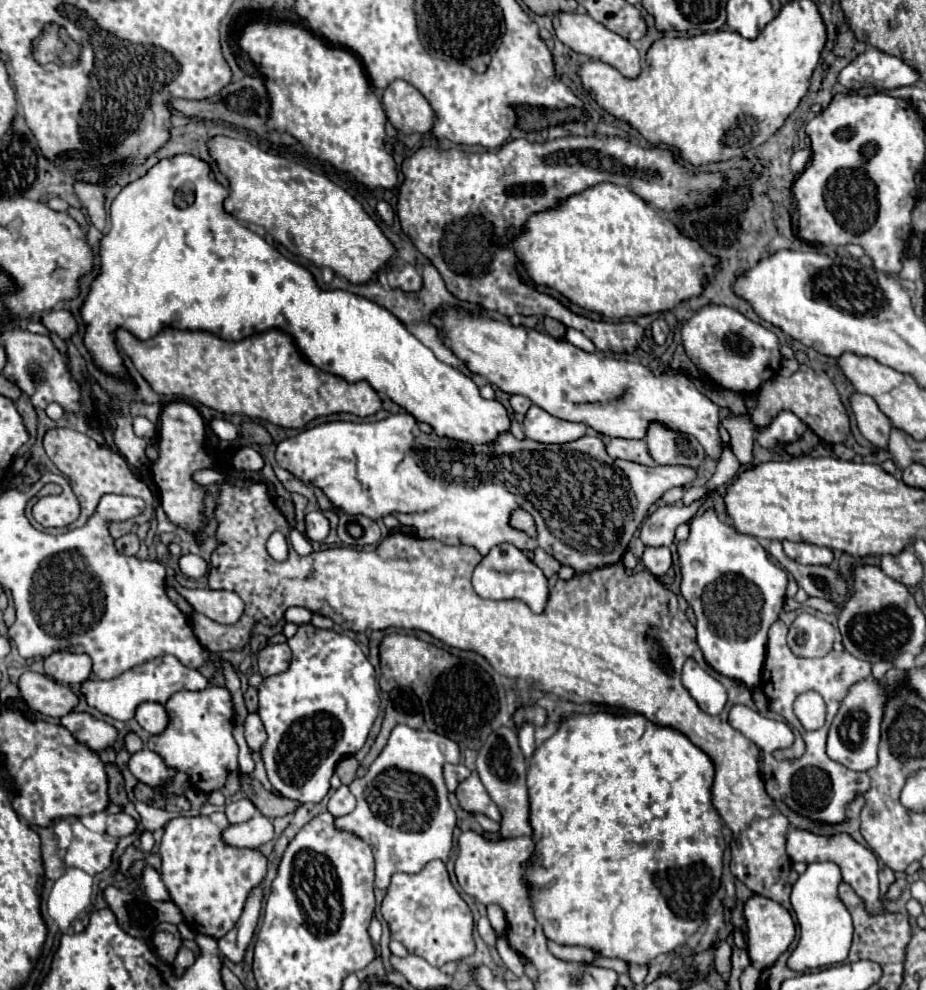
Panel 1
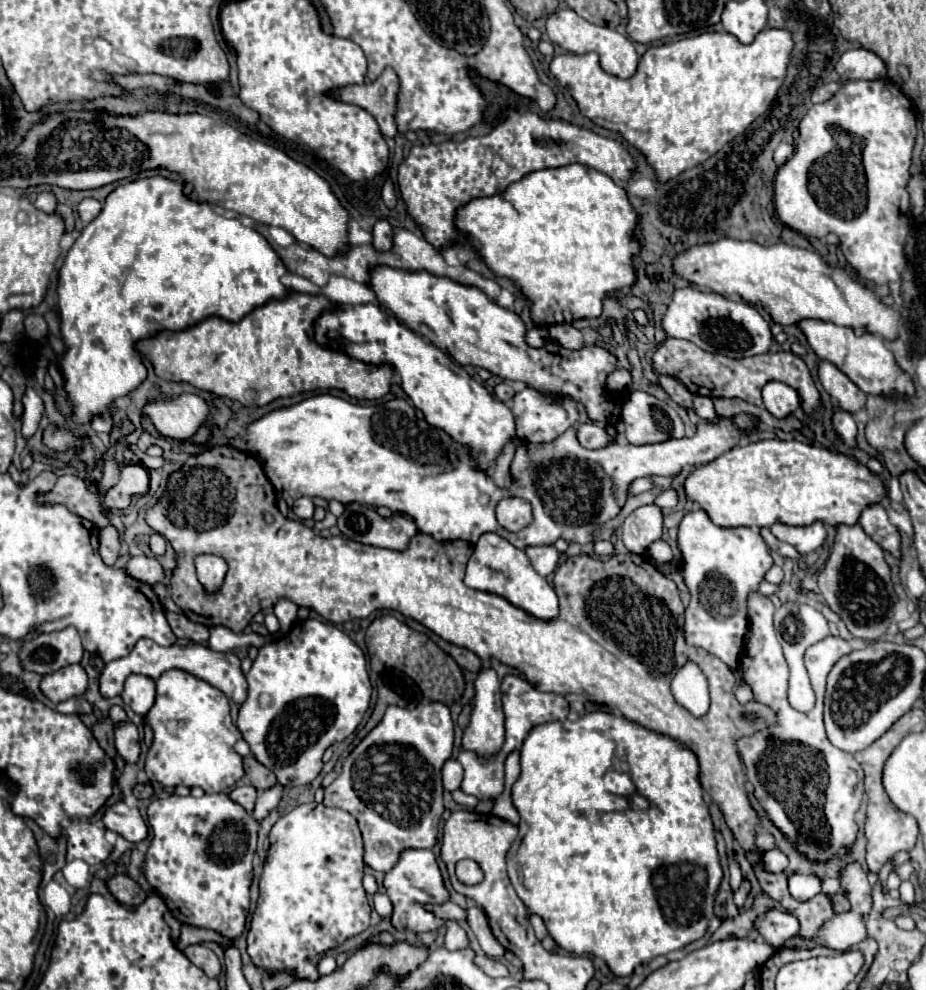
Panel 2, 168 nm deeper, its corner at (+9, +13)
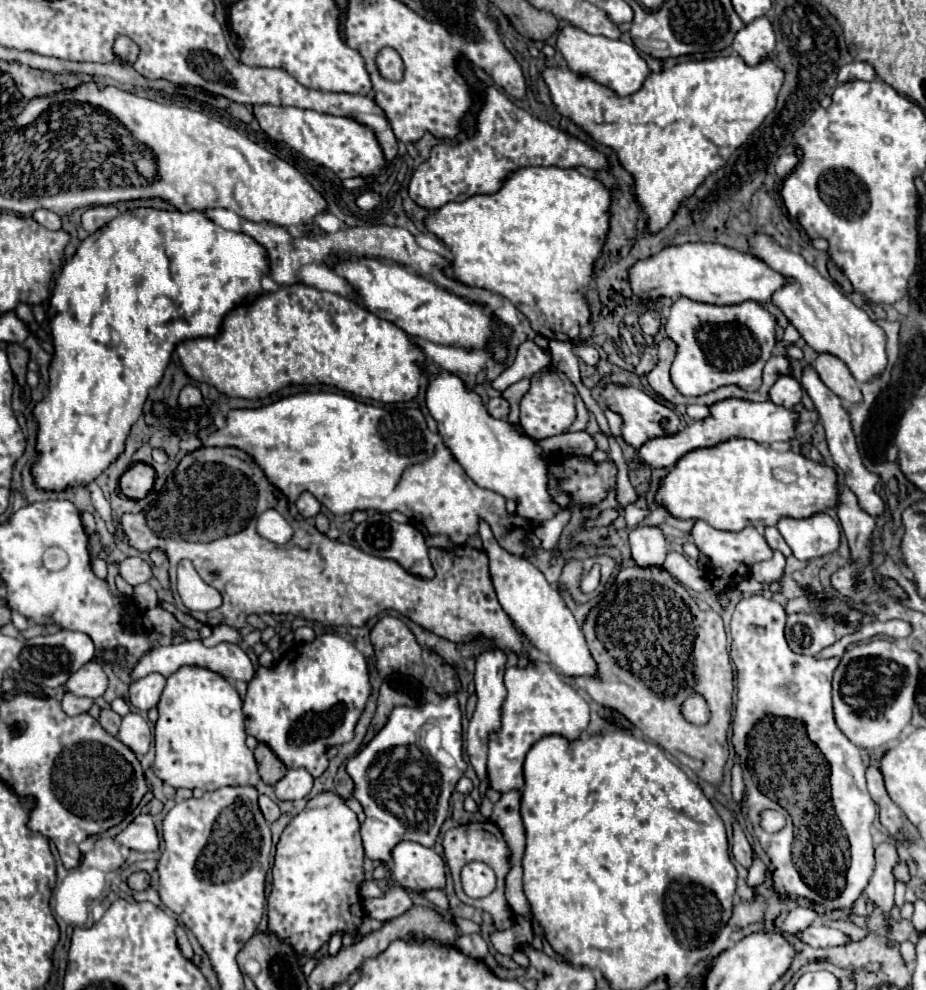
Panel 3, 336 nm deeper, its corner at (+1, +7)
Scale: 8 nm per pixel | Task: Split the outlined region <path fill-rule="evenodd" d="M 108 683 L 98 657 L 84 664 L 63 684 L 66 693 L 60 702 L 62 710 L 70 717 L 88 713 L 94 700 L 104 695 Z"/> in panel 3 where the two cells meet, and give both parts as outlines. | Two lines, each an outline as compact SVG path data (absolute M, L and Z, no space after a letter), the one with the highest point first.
M97 657L91 662L81 666L64 686L65 692L70 692L74 696L92 698L96 700L104 695L108 687L108 678L103 669L102 661Z
M66 692L60 703L65 714L72 717L88 713L94 702L92 698L74 696L74 694Z

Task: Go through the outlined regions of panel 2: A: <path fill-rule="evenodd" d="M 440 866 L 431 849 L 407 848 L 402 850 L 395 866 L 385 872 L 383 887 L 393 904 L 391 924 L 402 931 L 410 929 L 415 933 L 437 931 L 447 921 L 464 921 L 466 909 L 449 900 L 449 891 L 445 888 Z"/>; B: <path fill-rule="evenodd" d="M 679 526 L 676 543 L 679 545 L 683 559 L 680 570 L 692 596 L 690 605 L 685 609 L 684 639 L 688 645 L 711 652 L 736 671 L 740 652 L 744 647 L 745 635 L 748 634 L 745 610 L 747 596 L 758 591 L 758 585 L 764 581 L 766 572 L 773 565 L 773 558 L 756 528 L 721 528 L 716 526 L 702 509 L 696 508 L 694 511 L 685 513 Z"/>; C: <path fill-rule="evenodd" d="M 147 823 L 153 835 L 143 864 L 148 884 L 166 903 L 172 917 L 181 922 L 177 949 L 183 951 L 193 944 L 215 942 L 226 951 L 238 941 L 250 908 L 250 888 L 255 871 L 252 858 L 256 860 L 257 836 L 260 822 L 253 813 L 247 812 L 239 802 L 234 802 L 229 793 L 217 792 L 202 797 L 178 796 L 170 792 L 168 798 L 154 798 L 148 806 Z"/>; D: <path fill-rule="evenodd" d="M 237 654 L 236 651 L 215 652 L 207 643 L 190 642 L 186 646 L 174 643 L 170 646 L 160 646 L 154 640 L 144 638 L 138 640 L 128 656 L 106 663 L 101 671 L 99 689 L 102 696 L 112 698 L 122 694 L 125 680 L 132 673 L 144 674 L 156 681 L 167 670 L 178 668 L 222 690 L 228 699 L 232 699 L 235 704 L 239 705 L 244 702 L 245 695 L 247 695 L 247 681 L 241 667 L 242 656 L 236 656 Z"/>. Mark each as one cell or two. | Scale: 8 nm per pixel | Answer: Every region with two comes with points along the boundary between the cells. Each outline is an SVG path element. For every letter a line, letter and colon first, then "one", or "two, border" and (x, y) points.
A: two, border (448, 899), (441, 903), (429, 902), (424, 905), (429, 911), (445, 922)
B: one
C: two, border (181, 925), (185, 923), (196, 927), (213, 929), (230, 938), (233, 942)
D: one

